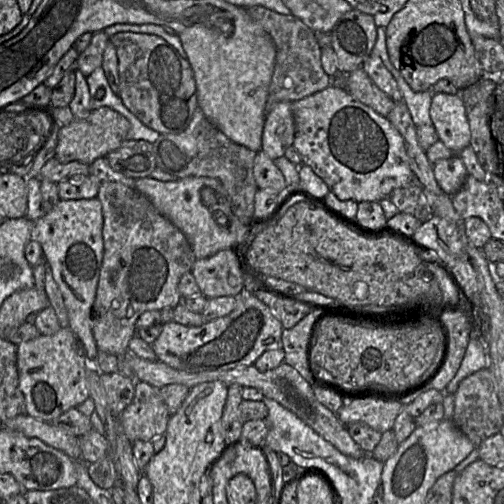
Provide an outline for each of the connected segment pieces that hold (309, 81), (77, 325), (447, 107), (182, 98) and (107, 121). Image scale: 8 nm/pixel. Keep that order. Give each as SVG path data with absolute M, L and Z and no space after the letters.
M262 6L244 8L249 16L269 34L276 48L275 65L268 89L265 113L278 102L292 103L332 84L332 77L327 75L322 68L321 48L314 32L299 18L293 15L282 15Z
M98 198L64 200L41 218L32 222L31 239L40 243L43 259L51 269L63 297L68 315L68 328L84 348L84 356L93 362L98 347L92 332L92 305L95 300L103 259L103 214Z
M433 93L429 115L439 141L455 154L470 143L470 127L460 96Z
M119 32L110 36L118 58L119 97L147 127L159 134L179 134L198 108L191 66L179 52L159 36Z
M109 107L93 109L85 117L60 126L55 158L62 163L79 161L90 165L97 158L106 157L119 148L126 140L129 129L129 121L117 111Z

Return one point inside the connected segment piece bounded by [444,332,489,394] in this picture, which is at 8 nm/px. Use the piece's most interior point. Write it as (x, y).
(476, 357)

